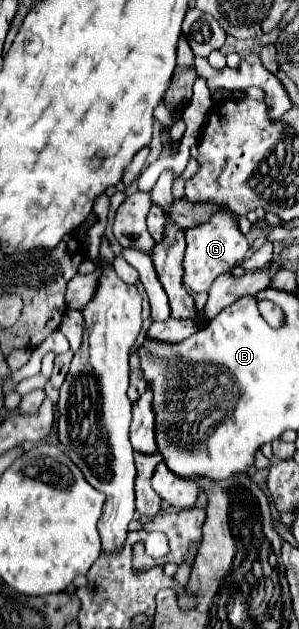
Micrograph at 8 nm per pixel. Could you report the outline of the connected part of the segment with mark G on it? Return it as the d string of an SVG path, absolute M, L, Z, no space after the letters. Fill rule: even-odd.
M221 208L209 222L185 230L185 238L187 250L183 258L183 284L193 292L207 292L213 280L225 272L231 272L235 264L243 262L249 250L249 244L237 226L237 216L229 214L225 208Z

